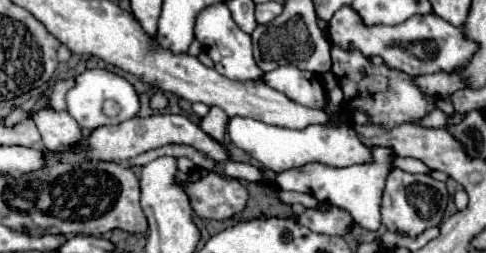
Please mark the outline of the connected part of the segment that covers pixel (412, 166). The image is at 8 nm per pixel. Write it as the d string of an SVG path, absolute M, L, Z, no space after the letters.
M394 157L394 167L408 171L408 173L430 173L428 167L424 167L424 163L420 163L418 159L404 159L404 157Z

